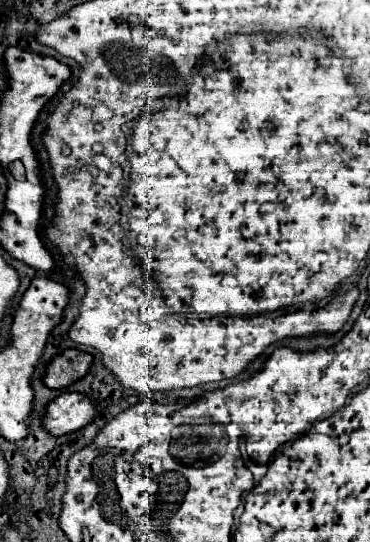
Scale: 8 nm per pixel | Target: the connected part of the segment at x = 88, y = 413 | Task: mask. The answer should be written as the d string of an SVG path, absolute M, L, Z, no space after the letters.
M61 394L49 402L43 414L43 428L51 436L63 436L87 426L97 414L97 406L85 394Z

